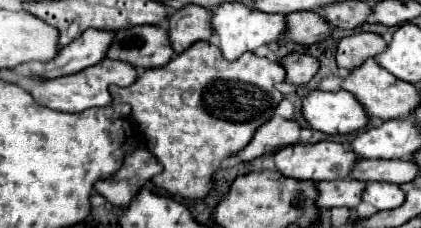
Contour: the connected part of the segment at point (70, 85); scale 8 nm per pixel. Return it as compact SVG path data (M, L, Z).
M103 59L101 63L83 69L81 73L73 73L67 77L59 79L49 79L37 85L31 95L37 103L57 109L57 111L69 111L77 113L89 107L105 107L111 105L111 95L109 95L109 85L119 85L119 87L129 87L135 79L139 77L139 71L135 65L125 63L125 61L115 61L115 59Z

